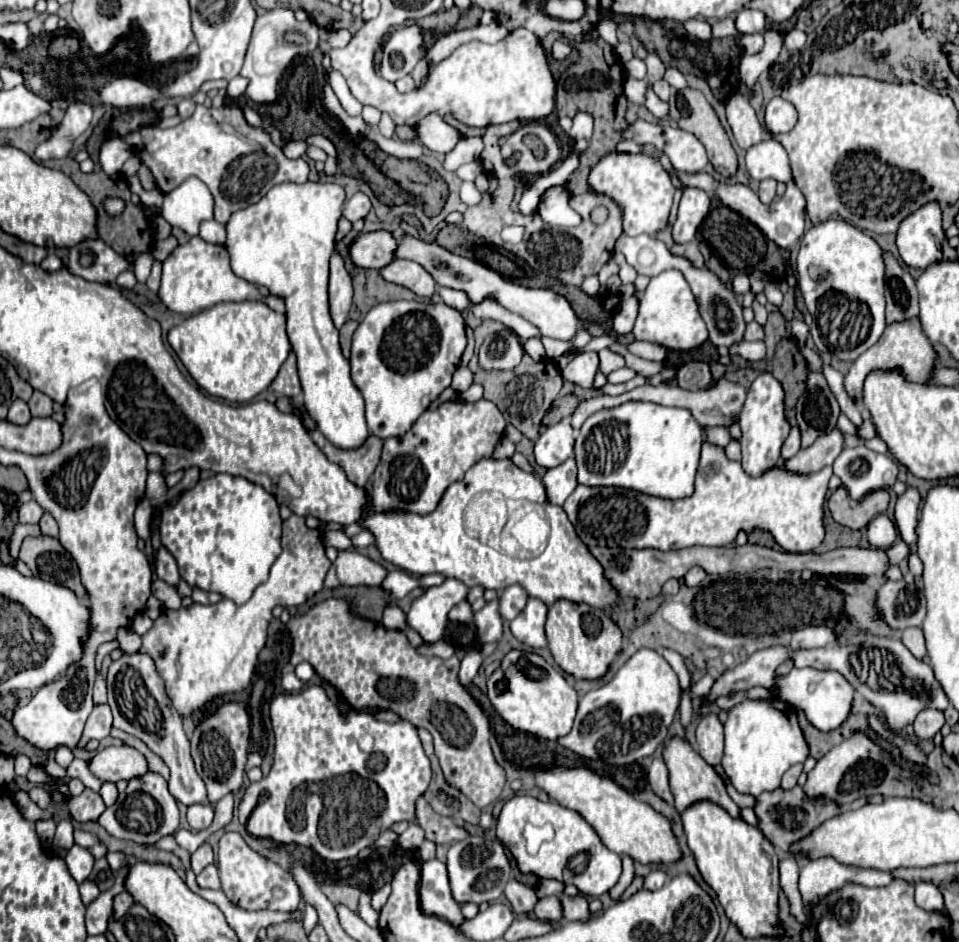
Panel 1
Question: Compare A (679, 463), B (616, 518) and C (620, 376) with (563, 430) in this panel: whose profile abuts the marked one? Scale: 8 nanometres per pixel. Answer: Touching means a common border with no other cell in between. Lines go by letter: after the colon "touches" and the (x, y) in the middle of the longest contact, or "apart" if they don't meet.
A: touches (574, 443)
B: apart
C: apart

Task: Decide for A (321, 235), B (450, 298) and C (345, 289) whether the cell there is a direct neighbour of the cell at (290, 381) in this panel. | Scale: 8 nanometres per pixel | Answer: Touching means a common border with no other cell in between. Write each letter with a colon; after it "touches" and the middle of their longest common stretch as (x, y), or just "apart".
A: touches (297, 371)
B: apart
C: apart

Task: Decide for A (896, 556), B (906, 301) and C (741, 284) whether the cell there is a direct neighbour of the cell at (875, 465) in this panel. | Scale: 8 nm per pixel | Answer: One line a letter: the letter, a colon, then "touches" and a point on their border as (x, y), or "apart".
A: apart
B: apart
C: apart

